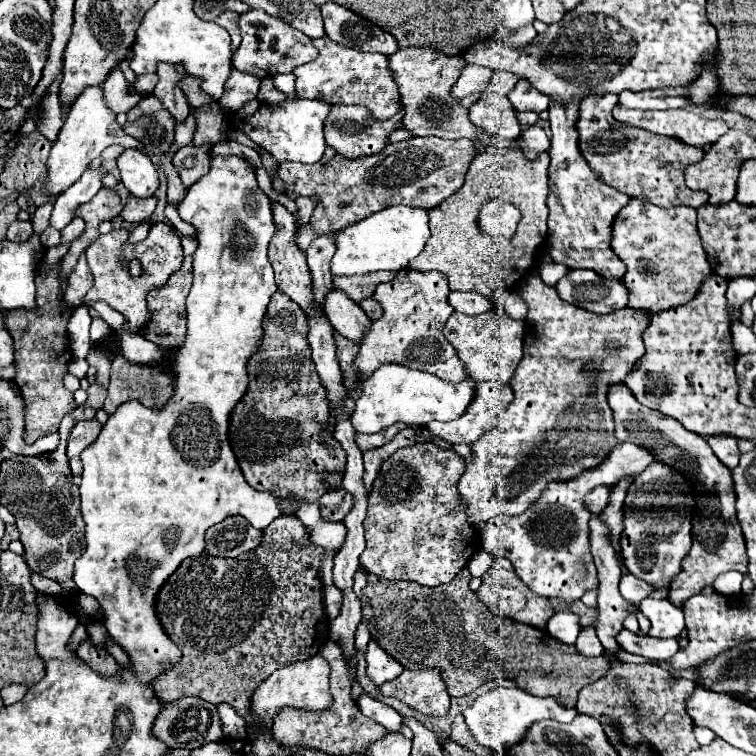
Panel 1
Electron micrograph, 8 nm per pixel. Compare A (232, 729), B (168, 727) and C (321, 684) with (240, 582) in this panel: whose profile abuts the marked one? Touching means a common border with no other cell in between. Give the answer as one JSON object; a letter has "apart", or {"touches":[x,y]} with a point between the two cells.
{"A":{"touches":[232,706]},"B":{"touches":[192,696]},"C":{"touches":[271,674]}}

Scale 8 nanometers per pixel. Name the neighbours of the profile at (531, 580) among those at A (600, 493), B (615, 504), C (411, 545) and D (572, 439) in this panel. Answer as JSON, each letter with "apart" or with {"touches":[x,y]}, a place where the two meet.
{"A":{"touches":[590,493]},"B":{"touches":[623,477]},"C":{"touches":[480,540]},"D":{"touches":[549,482]}}

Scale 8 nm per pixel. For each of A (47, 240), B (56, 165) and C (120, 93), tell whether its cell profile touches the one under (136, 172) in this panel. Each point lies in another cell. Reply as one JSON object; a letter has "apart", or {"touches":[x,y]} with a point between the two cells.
{"A":"apart","B":{"touches":[133,148]},"C":"apart"}

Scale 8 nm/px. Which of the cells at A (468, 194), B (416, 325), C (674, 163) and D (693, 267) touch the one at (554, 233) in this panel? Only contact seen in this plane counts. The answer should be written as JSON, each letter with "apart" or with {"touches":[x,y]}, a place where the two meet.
{"A":{"touches":[546,200]},"B":"apart","C":{"touches":[579,140]},"D":{"touches":[611,241]}}

